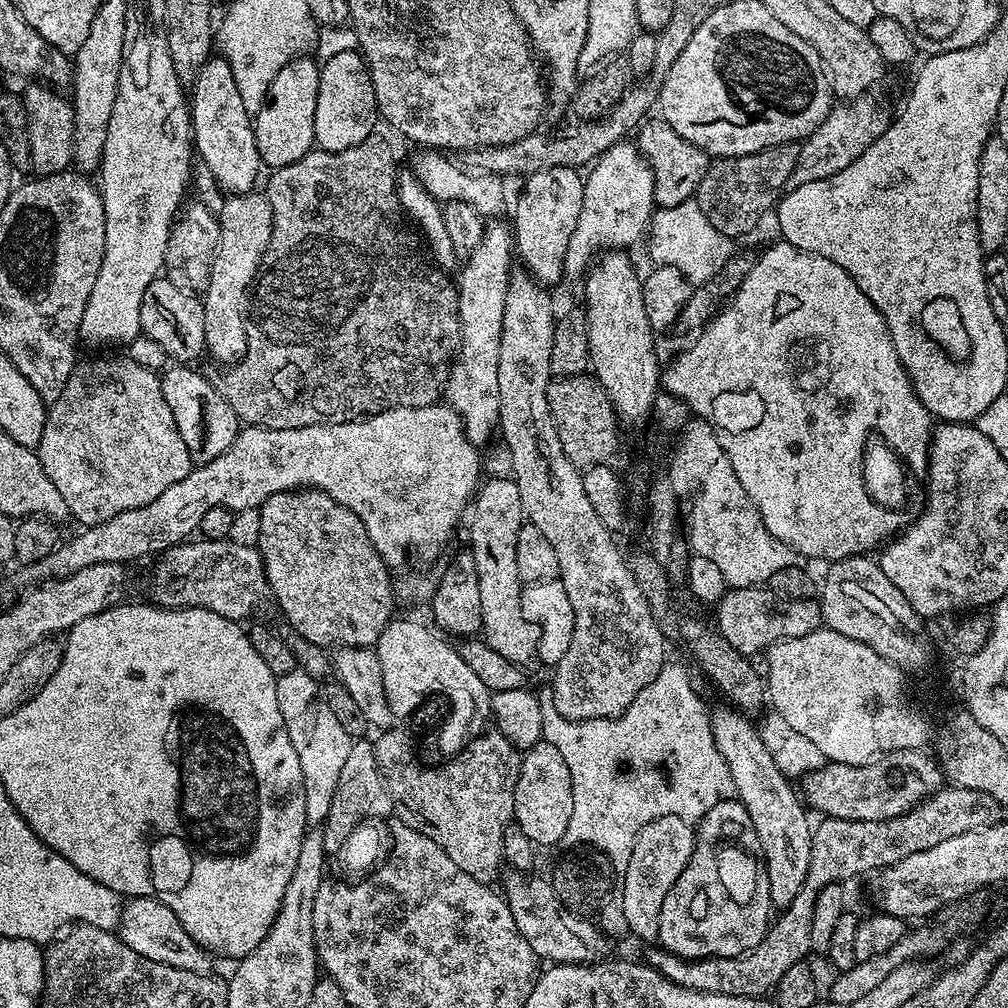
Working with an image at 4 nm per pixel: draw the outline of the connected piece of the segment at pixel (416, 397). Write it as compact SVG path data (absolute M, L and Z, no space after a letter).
M380 134L367 136L358 146L350 146L350 150L341 152L321 152L313 150L307 152L298 162L290 162L290 166L282 166L271 173L272 177L268 180L268 189L266 195L270 206L272 207L272 233L270 234L270 246L266 246L266 254L260 263L258 279L254 284L254 299L250 304L250 327L248 330L248 345L246 354L238 363L225 367L220 377L215 377L214 383L216 389L230 402L234 414L245 425L254 428L273 428L274 430L290 430L291 428L301 428L302 426L314 426L315 424L345 424L348 420L359 420L367 417L369 414L384 412L387 408L417 408L418 406L430 406L437 403L444 396L444 387L448 385L448 369L452 367L452 362L456 358L456 353L460 350L460 311L458 310L458 288L447 271L441 270L435 263L427 262L423 264L420 256L412 252L408 243L411 242L412 236L408 233L409 221L406 219L406 213L400 206L400 199L396 193L396 182L398 179L398 167L396 168L396 156L391 152L392 144L388 140L383 140Z

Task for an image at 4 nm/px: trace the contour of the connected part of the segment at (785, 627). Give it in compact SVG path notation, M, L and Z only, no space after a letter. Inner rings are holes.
M767 586L758 588L733 588L725 591L724 597L715 605L716 622L714 628L719 632L734 650L738 650L744 656L755 657L755 652L763 653L765 650L777 644L779 640L789 640L790 638L802 638L802 634L810 634L816 628L821 627L820 602L819 599L811 600L787 600L778 598Z

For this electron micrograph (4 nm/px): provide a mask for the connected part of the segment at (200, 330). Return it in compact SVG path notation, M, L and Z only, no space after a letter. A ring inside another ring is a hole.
M157 278L146 286L146 294L142 294L140 326L143 335L154 338L173 361L196 362L192 360L205 355L204 301L199 295L174 286L167 278Z

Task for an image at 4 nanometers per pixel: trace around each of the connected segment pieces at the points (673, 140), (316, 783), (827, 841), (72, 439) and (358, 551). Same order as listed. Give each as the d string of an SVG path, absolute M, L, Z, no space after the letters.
M663 118L652 119L645 119L640 125L634 136L634 143L652 168L655 203L662 208L678 206L695 197L698 186L702 186L702 178L706 178L710 157L707 152L682 138L678 130L670 126L670 122Z
M296 667L290 674L276 677L278 690L278 710L286 722L290 742L298 753L298 762L302 766L302 778L306 786L306 818L309 825L323 825L326 814L330 814L330 802L334 802L334 789L338 787L338 777L342 766L350 754L353 738L342 728L338 717L330 710L317 677Z
M904 816L904 824L888 824L885 820L862 822L827 818L819 822L821 824L817 823L812 829L810 870L806 882L795 895L794 901L790 902L790 906L777 915L778 920L771 923L767 934L756 948L743 956L710 956L702 960L687 960L662 947L650 946L644 956L645 963L686 989L726 994L730 997L763 997L775 989L787 970L801 963L811 953L814 906L817 905L818 894L826 886L848 882L851 876L860 878L865 875L864 844L876 844L876 840L880 840L880 832L884 832L884 844L880 844L880 848L888 848L888 828L892 828L892 836L900 836L900 832L904 832L904 828L912 828L912 824L916 824L916 828L924 828L924 816L912 816L912 820Z
M126 354L104 356L101 360L81 359L70 374L62 394L48 408L46 426L38 449L42 470L54 482L68 507L68 515L80 526L101 524L126 510L138 510L158 498L174 482L182 482L194 467L190 450L178 434L174 414L162 398L160 376L138 366Z
M297 488L279 492L258 509L260 541L264 573L273 597L280 599L280 608L297 637L321 646L372 648L382 630L394 618L392 612L392 576L388 563L374 550L362 518L316 488Z

